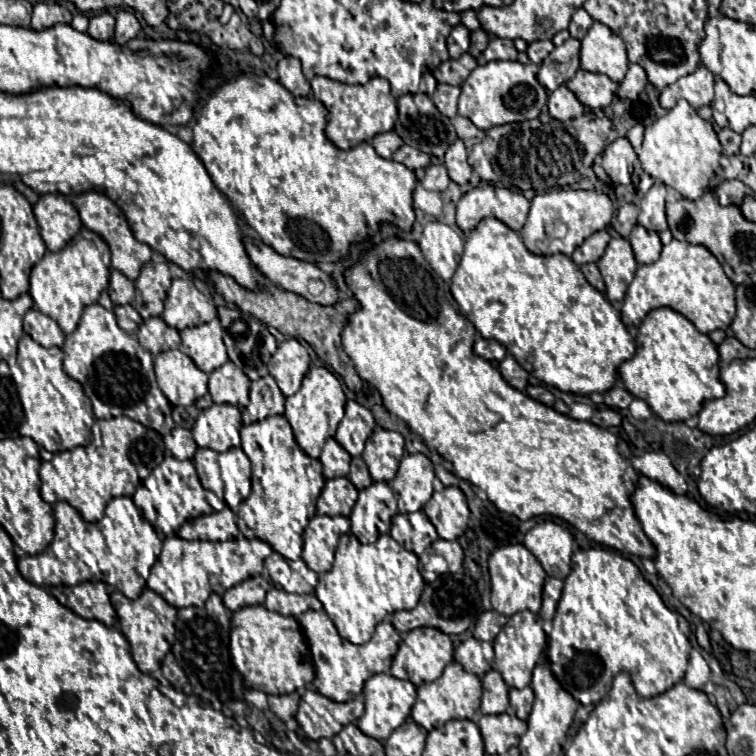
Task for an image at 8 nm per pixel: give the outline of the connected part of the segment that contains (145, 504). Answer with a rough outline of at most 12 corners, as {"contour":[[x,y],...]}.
{"contour":[[170,454],[132,500],[165,536],[218,512],[192,460]]}

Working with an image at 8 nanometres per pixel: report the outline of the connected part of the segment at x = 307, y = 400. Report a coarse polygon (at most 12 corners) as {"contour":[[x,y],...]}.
{"contour":[[312,366],[286,398],[296,442],[318,458],[345,414],[338,378]]}

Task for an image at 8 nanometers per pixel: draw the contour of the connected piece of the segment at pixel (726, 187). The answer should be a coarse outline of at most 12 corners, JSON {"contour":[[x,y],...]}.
{"contour":[[728,180],[716,188],[720,206],[740,206],[746,186]]}

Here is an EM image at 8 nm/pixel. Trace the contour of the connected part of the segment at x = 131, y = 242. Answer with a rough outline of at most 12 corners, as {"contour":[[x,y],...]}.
{"contour":[[102,192],[74,196],[82,224],[100,234],[112,268],[136,280],[152,260],[120,206]]}

